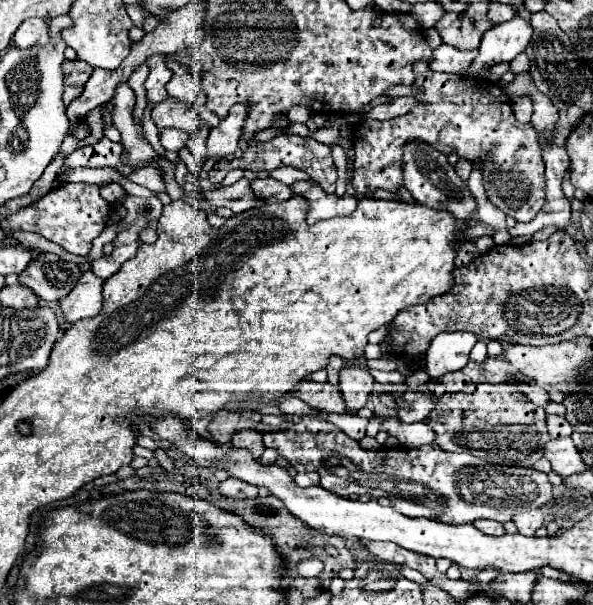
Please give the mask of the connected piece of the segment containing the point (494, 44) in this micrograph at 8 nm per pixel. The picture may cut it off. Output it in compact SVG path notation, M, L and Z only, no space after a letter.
M516 17L512 21L494 25L488 29L482 37L478 57L474 63L466 69L466 77L478 77L484 69L498 65L498 63L510 63L518 53L524 51L532 37L532 27L526 19Z

